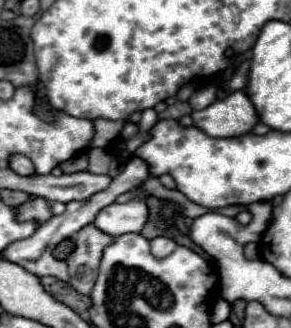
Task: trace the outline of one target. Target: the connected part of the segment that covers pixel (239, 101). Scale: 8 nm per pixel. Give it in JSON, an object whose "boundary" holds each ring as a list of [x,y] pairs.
{"boundary":[[[235,91],[203,111],[193,111],[191,117],[195,127],[211,137],[239,137],[259,123],[255,105],[245,91]]]}

